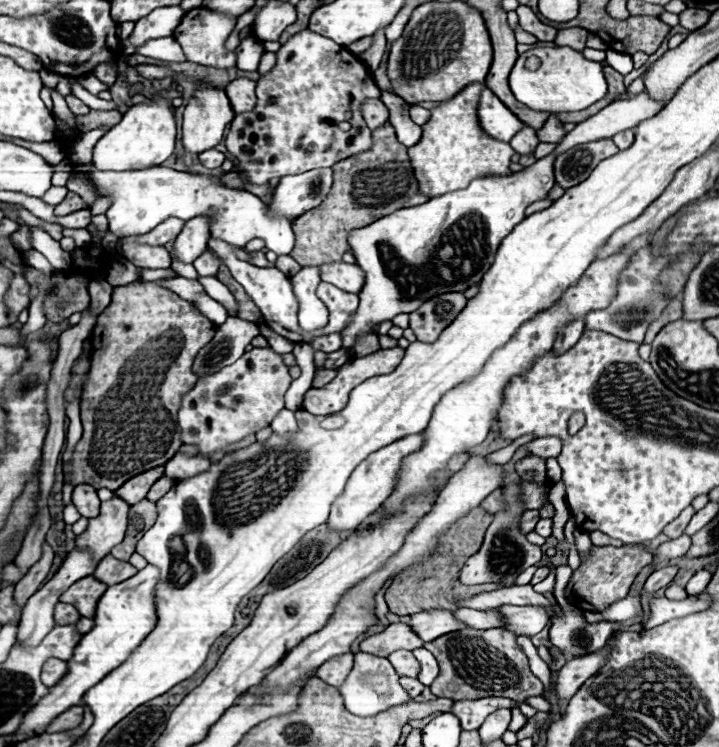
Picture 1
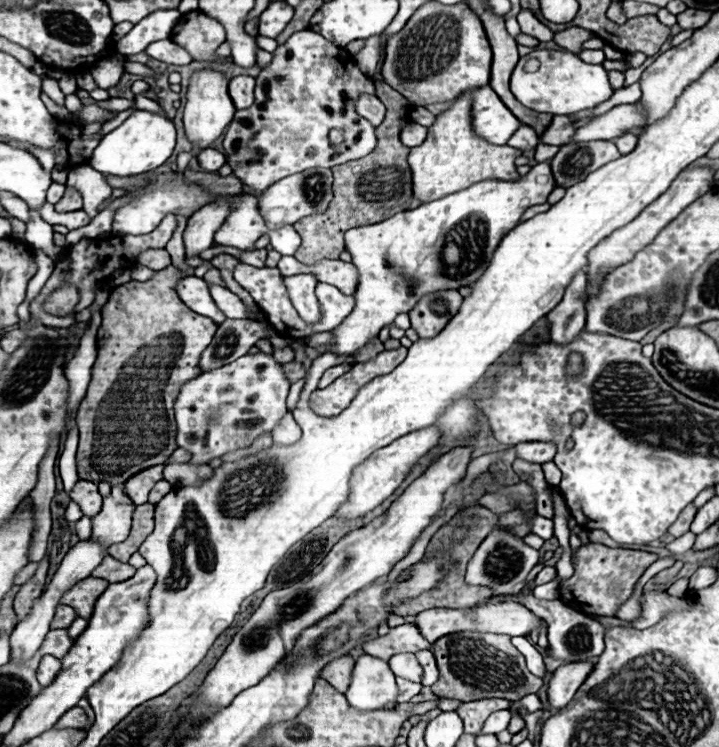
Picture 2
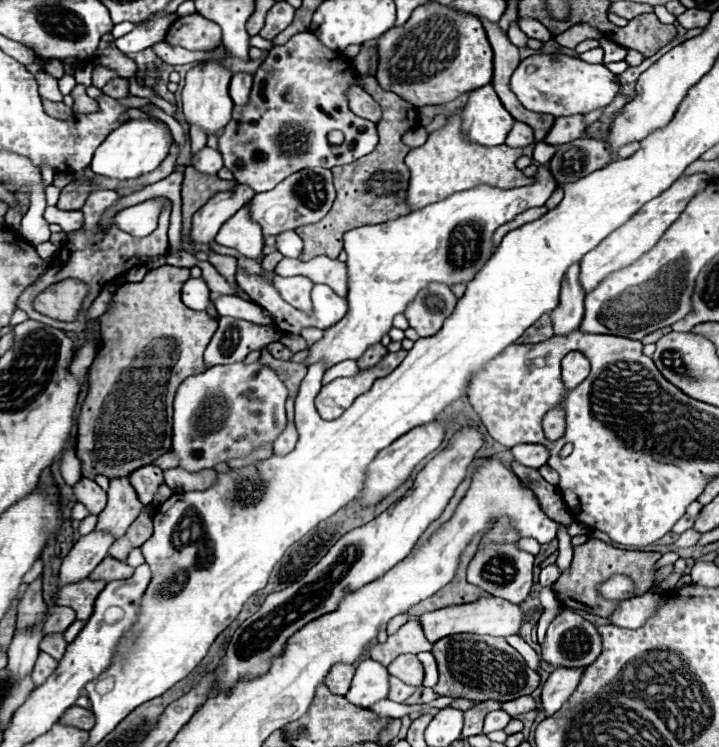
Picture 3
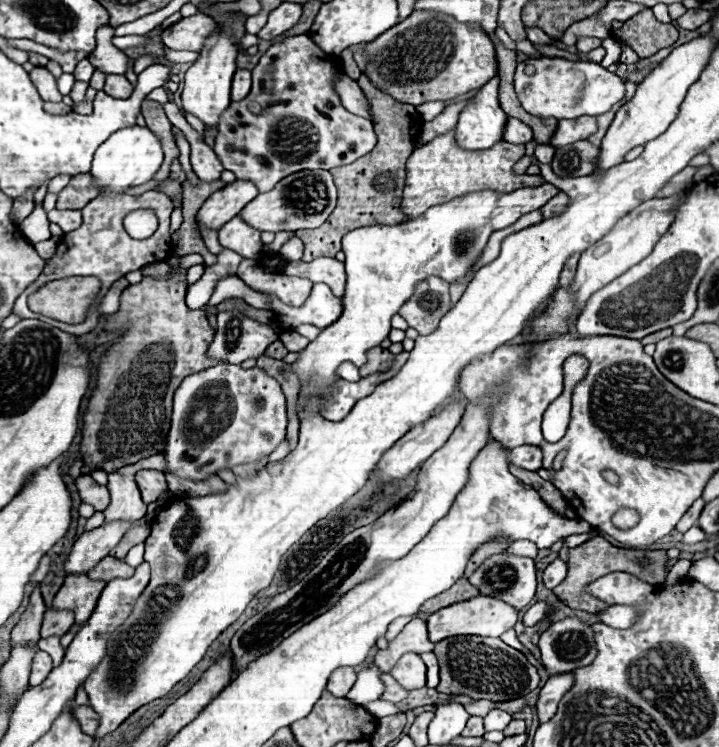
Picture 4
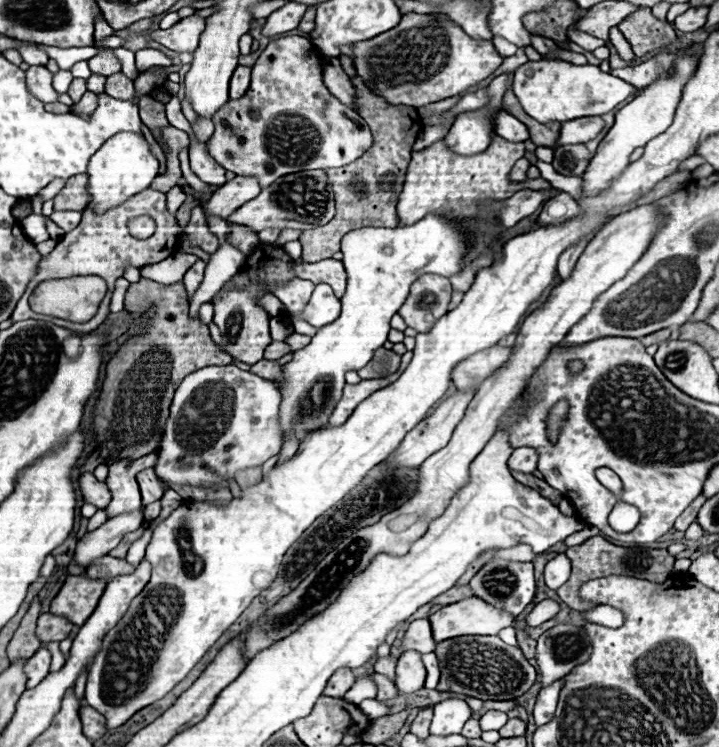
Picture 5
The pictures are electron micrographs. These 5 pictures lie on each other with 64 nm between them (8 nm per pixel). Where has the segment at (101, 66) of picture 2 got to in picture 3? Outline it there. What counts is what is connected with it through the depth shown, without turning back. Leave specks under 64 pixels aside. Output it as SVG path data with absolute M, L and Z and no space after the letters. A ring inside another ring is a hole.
M95 65L94 72L92 72L92 84L96 88L104 88L110 80L116 78L118 75L113 70L108 70L107 67L102 65Z

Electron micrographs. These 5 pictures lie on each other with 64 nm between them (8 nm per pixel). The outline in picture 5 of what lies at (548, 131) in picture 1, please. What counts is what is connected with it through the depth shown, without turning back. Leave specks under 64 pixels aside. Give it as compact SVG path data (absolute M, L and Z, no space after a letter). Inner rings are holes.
M600 116L584 117L574 122L564 122L558 138L558 146L564 144L586 144L596 138L604 128L604 120Z

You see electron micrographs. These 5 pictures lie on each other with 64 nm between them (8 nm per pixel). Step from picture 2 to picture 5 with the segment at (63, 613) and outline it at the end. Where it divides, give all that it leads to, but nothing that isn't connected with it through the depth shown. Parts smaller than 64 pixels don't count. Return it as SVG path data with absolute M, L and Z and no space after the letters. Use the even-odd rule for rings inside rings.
M42 614L38 618L38 628L36 628L36 636L40 638L40 642L52 642L52 640L64 640L74 624L70 624L68 618L60 618L58 614Z

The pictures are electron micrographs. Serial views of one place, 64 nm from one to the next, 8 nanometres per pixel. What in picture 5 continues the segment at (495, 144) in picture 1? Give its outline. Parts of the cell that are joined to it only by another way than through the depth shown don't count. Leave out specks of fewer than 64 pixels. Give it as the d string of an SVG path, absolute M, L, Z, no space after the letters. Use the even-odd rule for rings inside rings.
M492 136L488 150L474 154L474 156L460 156L454 154L444 140L434 142L432 146L412 152L412 160L406 172L404 190L398 200L398 218L400 226L408 226L424 218L424 214L438 212L438 214L454 214L462 218L474 218L480 214L478 200L494 198L504 200L518 190L544 190L550 188L550 182L544 178L526 178L522 182L512 182L508 178L510 168L516 160L524 156L524 144L512 144L504 138Z

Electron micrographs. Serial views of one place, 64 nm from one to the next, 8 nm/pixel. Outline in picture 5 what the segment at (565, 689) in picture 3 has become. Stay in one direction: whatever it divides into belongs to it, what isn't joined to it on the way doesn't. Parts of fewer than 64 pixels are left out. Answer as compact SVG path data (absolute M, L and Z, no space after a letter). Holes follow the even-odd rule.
M556 680L550 686L540 690L536 706L534 706L534 712L532 712L532 716L536 720L536 726L544 726L544 724L548 724L552 720L562 686L564 686L564 680Z

